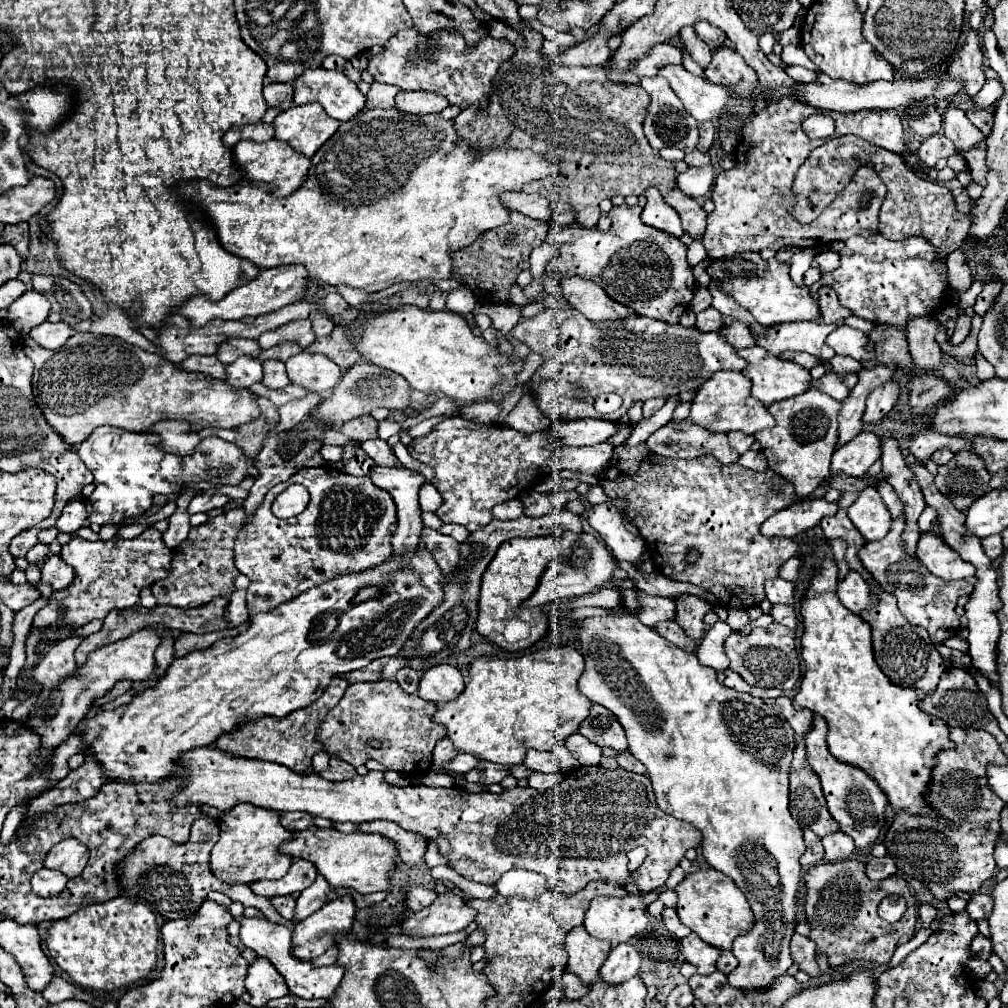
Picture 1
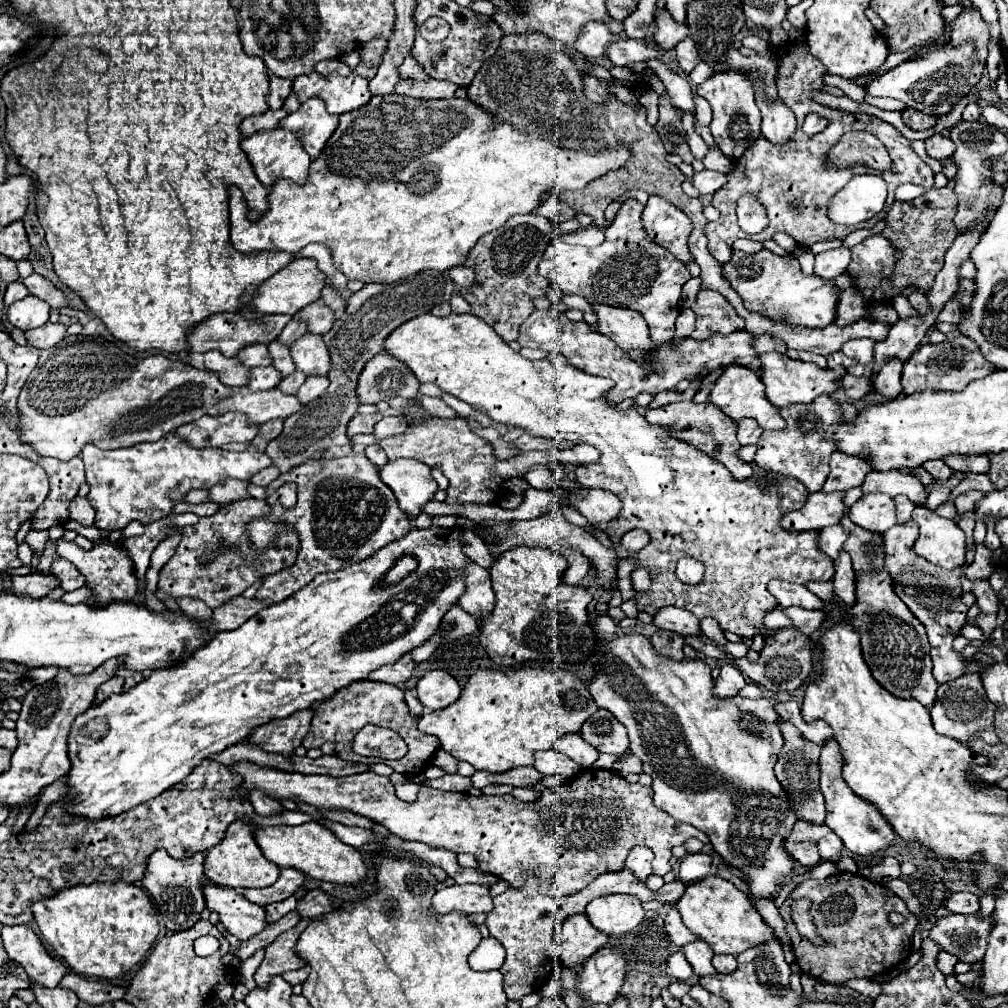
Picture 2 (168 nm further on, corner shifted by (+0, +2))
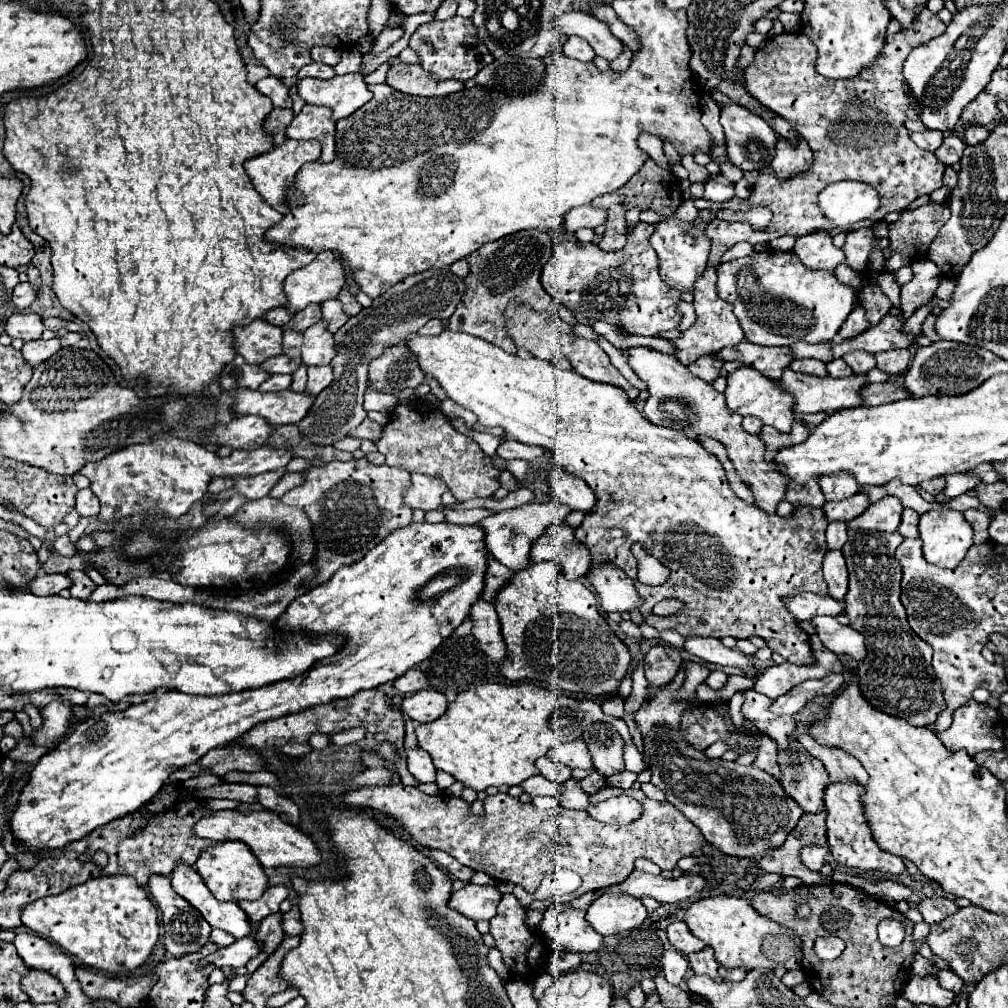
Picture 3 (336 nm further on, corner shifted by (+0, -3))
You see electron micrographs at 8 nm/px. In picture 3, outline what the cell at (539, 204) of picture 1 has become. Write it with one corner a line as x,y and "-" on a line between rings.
581,205
577,209
571,209
565,215
565,229
567,231
577,231
581,227
595,229
597,225
605,223
605,219
607,219
607,213
603,209
597,209
591,205

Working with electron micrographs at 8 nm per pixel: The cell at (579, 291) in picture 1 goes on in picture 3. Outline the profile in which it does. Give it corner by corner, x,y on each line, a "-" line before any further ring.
629,347
623,349
623,353
635,375
645,383
649,391
649,399
643,409
645,417
655,425
679,429
691,439
695,439
697,435
705,435
721,441
727,447
727,455
735,465
739,477
745,479
745,483
749,485
755,497
755,505
767,513
775,513
777,503
785,497
787,481
781,473
769,473
769,467
763,461
763,441
755,435
745,433
745,429
741,427
743,417
733,411
729,413
725,405
725,395
715,391
713,385
705,383
703,379
693,377
691,371
671,355
663,355
649,347

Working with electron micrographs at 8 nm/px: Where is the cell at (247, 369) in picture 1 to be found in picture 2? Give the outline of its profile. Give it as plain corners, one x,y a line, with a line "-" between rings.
265,366
251,370
251,380
247,386
251,390
271,390
277,388
279,382
281,382
281,372
277,372
273,366

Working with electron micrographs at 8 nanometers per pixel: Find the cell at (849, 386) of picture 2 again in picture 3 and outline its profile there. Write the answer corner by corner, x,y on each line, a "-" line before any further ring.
885,381
885,383
869,383
861,389
863,405
881,405
881,403
893,403
899,399
907,399
909,393
901,387
899,381

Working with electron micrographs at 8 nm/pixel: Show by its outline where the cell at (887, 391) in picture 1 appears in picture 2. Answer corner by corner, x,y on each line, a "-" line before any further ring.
893,358
885,366
881,366
875,376
875,392
885,400
897,398
901,394
901,370
903,362
899,358

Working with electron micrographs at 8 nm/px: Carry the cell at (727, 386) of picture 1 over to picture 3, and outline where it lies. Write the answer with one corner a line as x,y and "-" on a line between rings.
741,367
737,371
733,371
727,377
727,389
725,389
725,397
727,397
727,407
739,415
753,415
759,417
763,421
763,425
771,425
781,433
789,433
791,423
793,423
793,399
789,393
783,393
771,379
763,377
759,371
751,369
751,367

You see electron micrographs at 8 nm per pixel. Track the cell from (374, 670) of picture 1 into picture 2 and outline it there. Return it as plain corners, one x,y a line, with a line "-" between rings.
411,654
401,656
401,660
397,660
397,664
389,664
385,668
379,668
377,672
371,672
369,678
377,680
377,682
387,682
387,684
395,684
395,686
403,686
415,670
415,662
411,658

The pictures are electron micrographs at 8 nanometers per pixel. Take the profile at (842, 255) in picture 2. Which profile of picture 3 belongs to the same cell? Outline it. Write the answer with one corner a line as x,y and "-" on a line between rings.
817,231
817,233
797,239
793,253
805,267
813,271
835,273
837,265
845,261
843,251
831,243
831,235
825,231

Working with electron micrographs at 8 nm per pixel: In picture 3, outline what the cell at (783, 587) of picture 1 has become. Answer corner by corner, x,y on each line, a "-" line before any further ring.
799,593
795,597
785,597
785,607
797,619
811,619
815,615
837,615
843,611
843,603
835,601
833,597
821,597
815,593

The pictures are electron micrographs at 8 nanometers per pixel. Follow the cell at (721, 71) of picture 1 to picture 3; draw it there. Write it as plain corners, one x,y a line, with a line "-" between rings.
733,101
719,103
719,107
721,107
721,125
725,131
725,147
729,161
737,165
741,171
755,171
767,167
775,155
777,135
773,133
773,129
765,123
763,117
757,117
755,113

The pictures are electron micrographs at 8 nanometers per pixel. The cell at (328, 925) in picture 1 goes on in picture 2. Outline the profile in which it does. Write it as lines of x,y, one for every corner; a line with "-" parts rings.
301,920
295,928
281,934
269,948
265,948
265,960
255,972
255,982
259,988
269,986
269,976
279,976
289,970
299,970
305,966
305,962
293,952
293,946
303,932
303,928
309,924
309,920

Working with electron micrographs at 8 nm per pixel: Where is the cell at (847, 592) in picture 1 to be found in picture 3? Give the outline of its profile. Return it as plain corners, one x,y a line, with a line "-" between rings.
827,551
823,559
823,575
829,585
829,595
837,601
845,601
845,593
849,589
849,575
841,551

